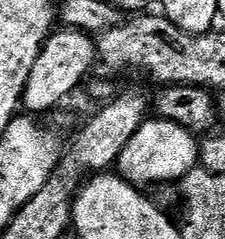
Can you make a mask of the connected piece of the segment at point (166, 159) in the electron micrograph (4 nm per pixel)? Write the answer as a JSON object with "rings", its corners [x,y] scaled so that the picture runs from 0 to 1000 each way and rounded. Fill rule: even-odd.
{"rings":[[[676,490],[631,519],[622,548],[596,556],[596,573],[578,573],[560,623],[542,623],[524,728],[533,745],[564,749],[591,774],[747,766],[760,749],[796,757],[827,724],[871,703],[884,661],[880,582],[840,536],[751,498]]]}

